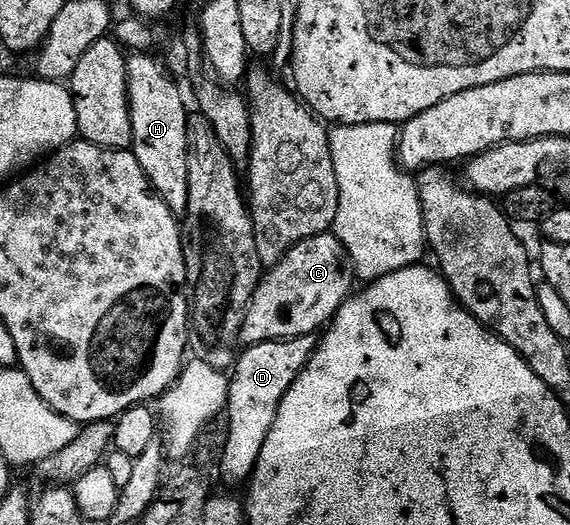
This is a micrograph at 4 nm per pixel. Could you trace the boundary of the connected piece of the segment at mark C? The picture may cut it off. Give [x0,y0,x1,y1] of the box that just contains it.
[240,231,354,345]

